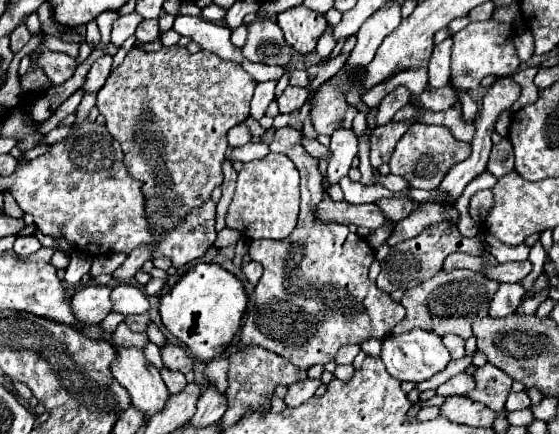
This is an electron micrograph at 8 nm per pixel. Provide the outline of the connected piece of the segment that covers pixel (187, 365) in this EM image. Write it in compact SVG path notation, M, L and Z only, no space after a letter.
M166 342L160 348L160 356L162 356L162 362L164 362L164 366L168 370L178 370L182 374L192 370L192 360L190 360L190 356L180 346L174 346L174 344Z

